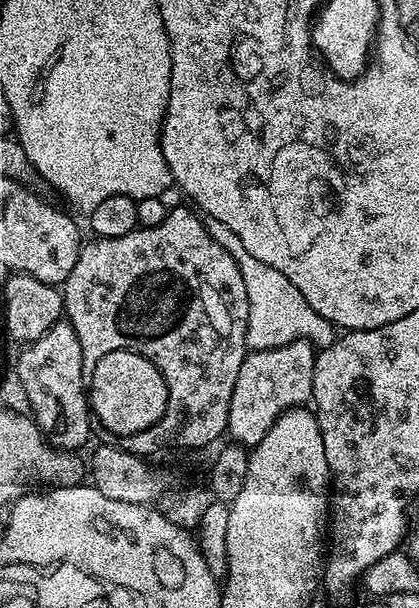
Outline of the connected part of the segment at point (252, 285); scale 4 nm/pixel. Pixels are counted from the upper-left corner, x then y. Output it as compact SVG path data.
M208 217L206 224L210 235L222 247L226 247L226 251L230 251L234 263L238 263L238 271L242 271L242 283L246 283L248 296L246 339L249 350L273 349L295 341L310 341L317 350L321 350L336 340L336 326L322 319L322 315L318 315L318 311L314 311L314 307L310 307L310 303L302 299L302 291L298 291L298 287L294 287L294 283L290 283L290 279L282 275L282 271L262 263L262 259L254 259L254 255L250 255L250 251L242 247L242 239L238 239L238 235L234 235L234 231L226 227L226 223L218 223L218 219Z

